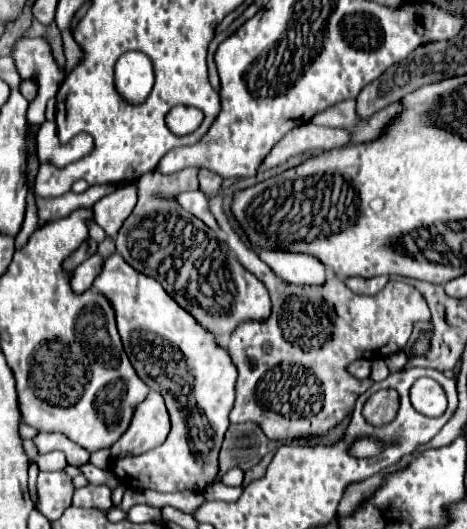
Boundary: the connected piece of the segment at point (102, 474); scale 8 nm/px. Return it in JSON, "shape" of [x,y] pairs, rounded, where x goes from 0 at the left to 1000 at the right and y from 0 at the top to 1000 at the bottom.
{"shape":[[[191,873],[191,877],[178,877],[178,881],[169,881],[169,888],[178,892],[178,900],[182,900],[182,904],[186,904],[195,915],[229,915],[233,922],[246,922],[246,919],[255,915],[251,900],[242,900],[238,892],[229,896],[225,888],[216,888],[216,885],[199,881],[195,873]]]}

